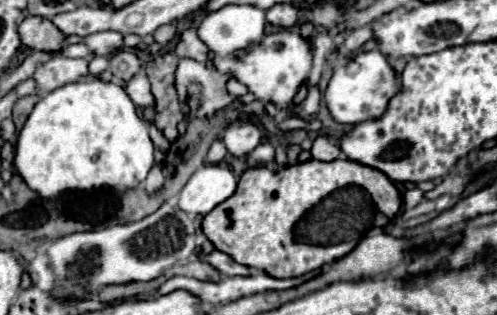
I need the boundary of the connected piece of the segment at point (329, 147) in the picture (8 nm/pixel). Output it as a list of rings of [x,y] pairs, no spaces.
[[[318,136],[314,140],[314,146],[310,152],[312,152],[314,160],[322,160],[322,162],[332,162],[332,160],[340,158],[340,148],[336,144],[332,144],[326,136]]]

